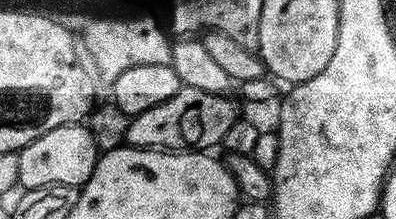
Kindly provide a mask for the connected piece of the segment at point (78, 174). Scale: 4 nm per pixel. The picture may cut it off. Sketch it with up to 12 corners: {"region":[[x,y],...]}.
{"region":[[65,123],[18,152],[19,186],[79,189],[94,137]]}

